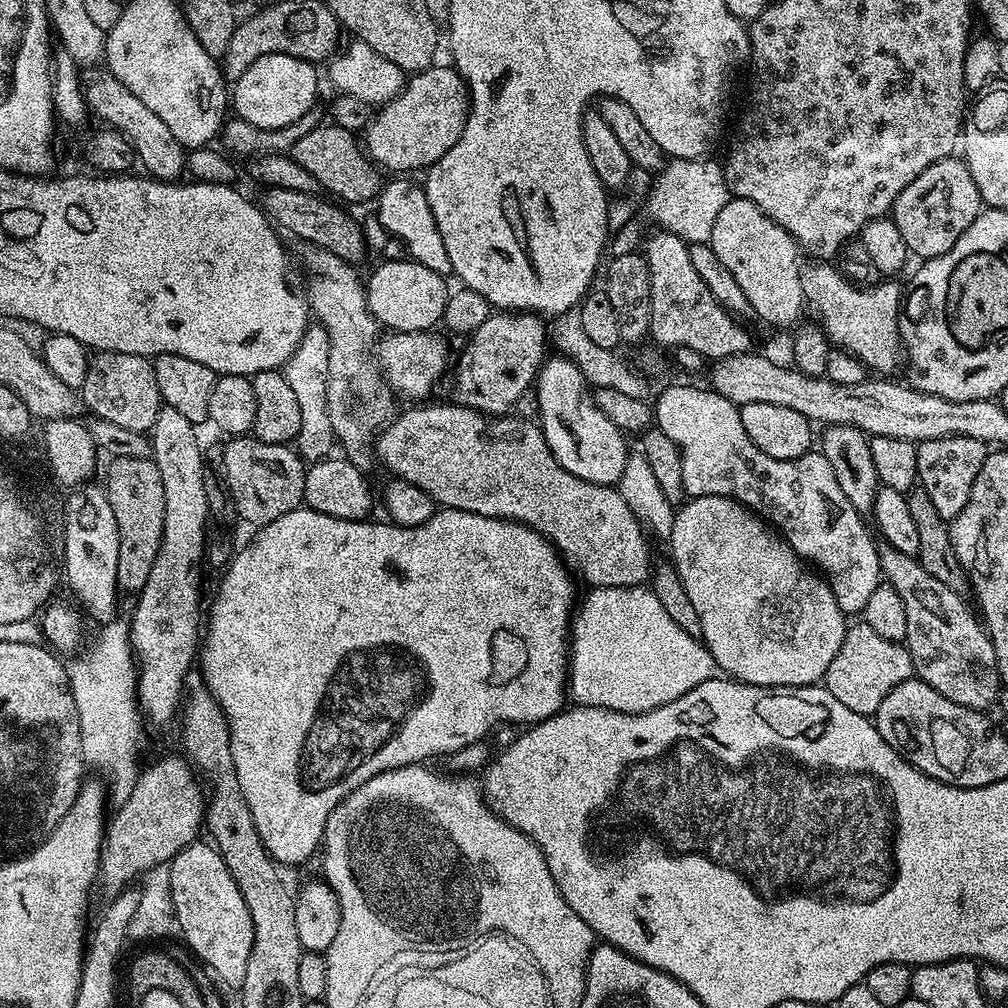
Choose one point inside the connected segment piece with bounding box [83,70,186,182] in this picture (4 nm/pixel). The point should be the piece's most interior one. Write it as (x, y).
(164, 158)

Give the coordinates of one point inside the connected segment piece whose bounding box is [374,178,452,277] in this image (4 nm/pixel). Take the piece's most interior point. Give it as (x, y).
(402, 208)

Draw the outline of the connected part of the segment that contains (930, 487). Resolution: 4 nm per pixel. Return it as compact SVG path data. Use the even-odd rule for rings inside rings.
M947 436L933 440L921 440L916 444L918 458L919 487L930 494L930 499L942 514L945 522L951 522L958 514L962 514L962 506L970 502L970 490L974 486L974 478L978 478L978 470L982 470L982 462L986 462L990 448L978 438L965 436Z

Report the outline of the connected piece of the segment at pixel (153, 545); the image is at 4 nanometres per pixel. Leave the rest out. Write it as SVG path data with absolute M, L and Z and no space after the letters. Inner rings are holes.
M116 456L108 464L108 484L106 483L106 495L110 502L110 510L114 510L114 522L118 526L118 578L116 579L116 587L121 593L132 592L139 593L142 586L146 586L146 578L150 566L154 562L154 558L158 554L158 546L162 538L162 526L164 525L164 495L162 494L162 474L158 474L158 466L156 461L151 458L143 460L140 456Z

